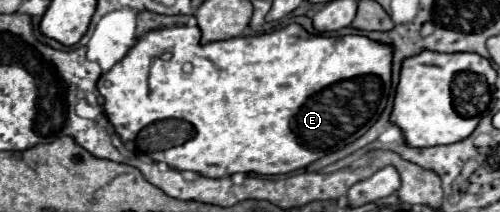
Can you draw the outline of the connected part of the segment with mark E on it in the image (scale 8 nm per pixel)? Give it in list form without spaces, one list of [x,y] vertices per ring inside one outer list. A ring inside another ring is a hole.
[[[289,25],[285,29],[267,33],[267,35],[255,35],[255,37],[235,37],[229,41],[215,41],[201,45],[199,43],[199,29],[197,27],[169,27],[169,29],[159,29],[159,31],[149,31],[143,35],[131,49],[129,53],[113,65],[111,71],[103,73],[99,83],[97,83],[99,95],[103,97],[103,111],[107,121],[111,123],[115,135],[123,141],[123,145],[133,151],[133,153],[147,153],[153,157],[153,161],[165,161],[169,167],[177,171],[195,171],[203,177],[209,179],[219,179],[219,177],[231,177],[233,173],[255,173],[255,175],[283,175],[291,173],[295,169],[307,167],[309,163],[321,159],[323,155],[345,147],[347,143],[359,139],[377,119],[383,107],[387,105],[389,93],[391,93],[391,47],[375,43],[363,35],[347,35],[347,37],[321,37],[321,35],[309,35],[305,29],[299,25]],[[197,61],[209,63],[203,65],[203,69],[195,69]],[[183,65],[191,65],[191,71],[185,73]],[[169,119],[181,121],[181,123],[191,123],[195,127],[195,135],[191,139],[175,139],[175,123],[165,123]]]

